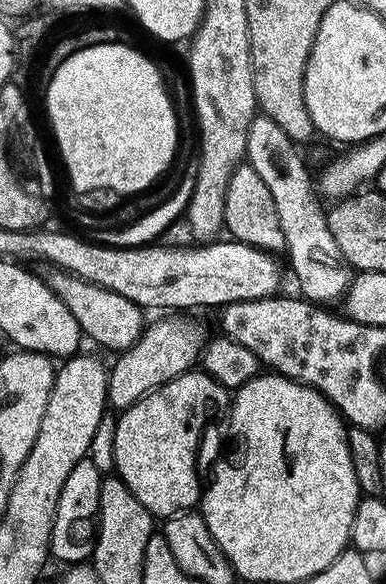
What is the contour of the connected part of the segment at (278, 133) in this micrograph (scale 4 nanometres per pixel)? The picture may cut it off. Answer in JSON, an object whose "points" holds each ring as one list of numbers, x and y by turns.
{"points":[[254,114,245,146,248,166,253,167,255,173,263,177,267,189,271,189,277,225,285,238,285,251,297,274,297,283,302,291,300,294,314,305,329,305,325,303,333,303,336,299,338,302,344,296,349,287,351,268,341,256,339,245,335,245,335,237,331,237,323,207,321,211,322,200,315,190,314,176,313,179,309,176,309,167,304,157,297,152,297,146,282,127,271,121,271,117]]}

